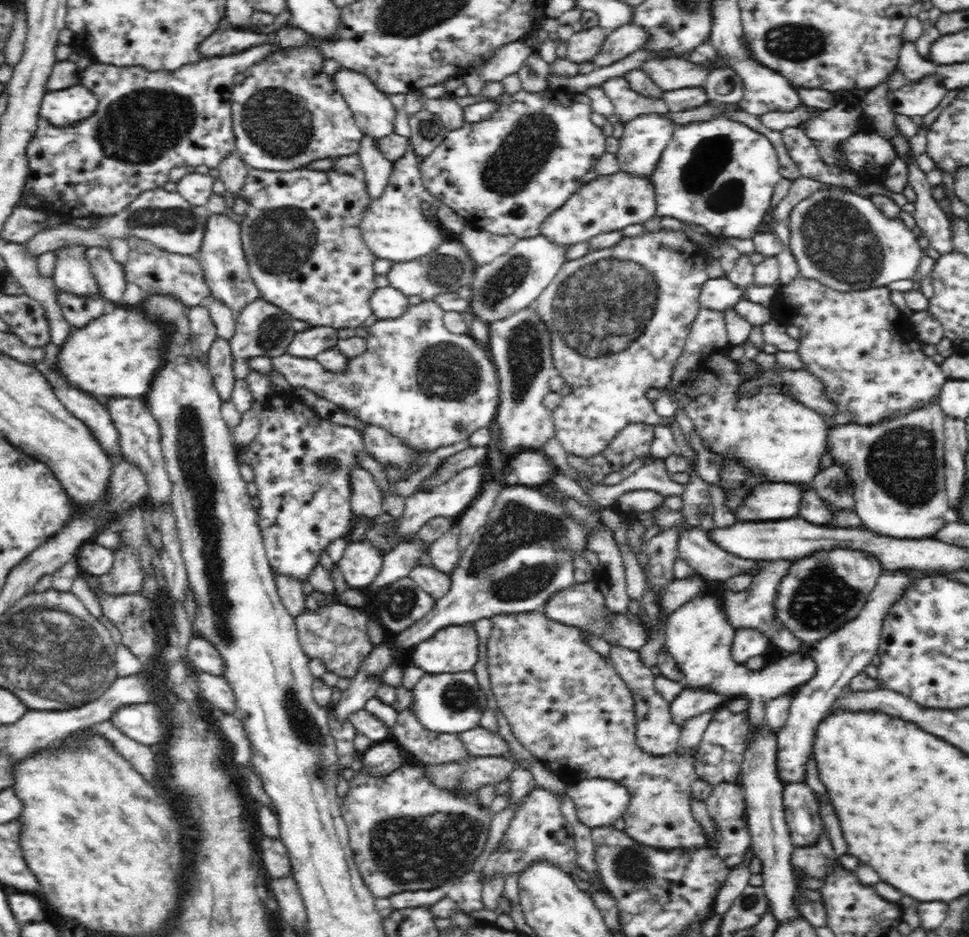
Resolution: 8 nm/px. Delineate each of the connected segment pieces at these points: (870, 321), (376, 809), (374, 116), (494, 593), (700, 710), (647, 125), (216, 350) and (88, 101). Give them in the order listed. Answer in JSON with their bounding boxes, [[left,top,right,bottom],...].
[[770,275,948,424],[341,766,490,898],[331,69,397,139],[331,485,596,720],[670,687,730,726],[615,114,675,180],[207,337,236,400],[41,84,98,128]]

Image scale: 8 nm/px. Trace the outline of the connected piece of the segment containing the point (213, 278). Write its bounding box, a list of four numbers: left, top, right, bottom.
[193,214,260,314]

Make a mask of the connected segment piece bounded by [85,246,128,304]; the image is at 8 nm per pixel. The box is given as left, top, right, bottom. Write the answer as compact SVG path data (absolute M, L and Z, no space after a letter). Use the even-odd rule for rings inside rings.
M86 248L86 257L90 261L90 268L94 273L98 292L112 304L124 296L126 292L127 278L122 269L122 264L114 260L114 256L108 248Z

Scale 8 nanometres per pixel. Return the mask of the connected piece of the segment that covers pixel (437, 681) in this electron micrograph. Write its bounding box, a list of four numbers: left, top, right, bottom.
[413,671,486,733]

